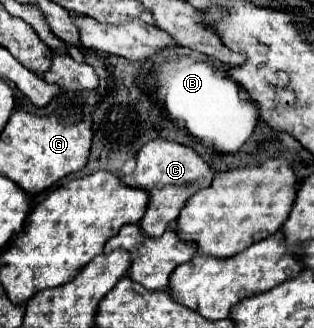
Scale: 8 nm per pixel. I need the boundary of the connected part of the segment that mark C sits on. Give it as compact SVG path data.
M152 139L148 141L136 155L136 169L134 173L122 177L122 181L130 187L142 187L148 191L148 211L144 213L140 227L146 235L162 235L166 227L172 227L180 215L180 209L196 191L208 187L212 183L214 171L212 167L192 149L174 141L166 139Z

